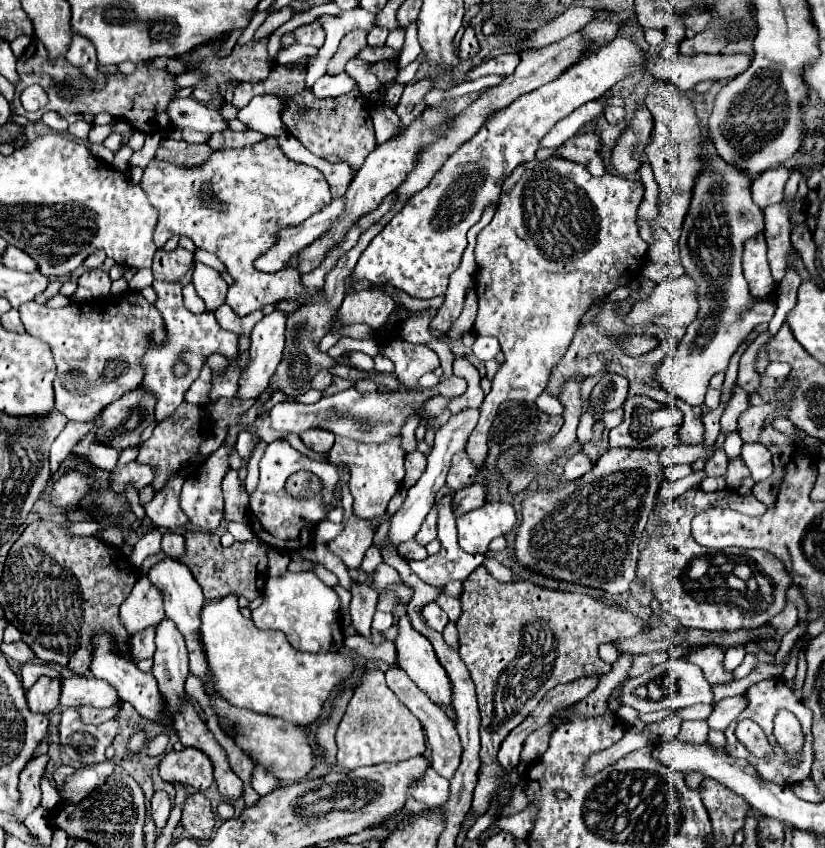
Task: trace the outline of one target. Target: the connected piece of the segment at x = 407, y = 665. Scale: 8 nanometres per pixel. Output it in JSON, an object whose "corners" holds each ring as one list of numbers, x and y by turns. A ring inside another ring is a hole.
{"corners":[[404,615,400,621,400,631,396,637,396,653,398,653,398,665,408,673,408,677,428,695,428,699,438,707,452,707,452,683,448,673,444,673,444,667,440,665,436,653,432,653,432,645,428,645,426,637,420,637]]}

